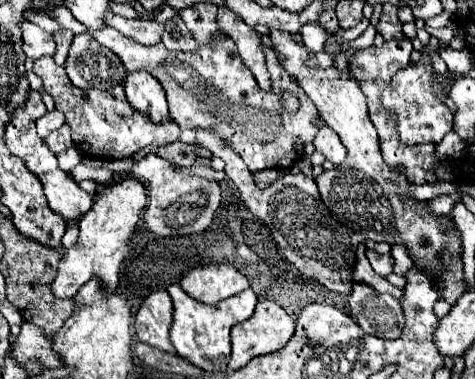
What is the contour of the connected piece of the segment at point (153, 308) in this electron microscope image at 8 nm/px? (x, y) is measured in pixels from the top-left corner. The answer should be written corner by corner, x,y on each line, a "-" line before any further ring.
167,291
151,293
135,315
135,333
141,343
147,343
165,353
173,353
169,339
173,323
173,305

